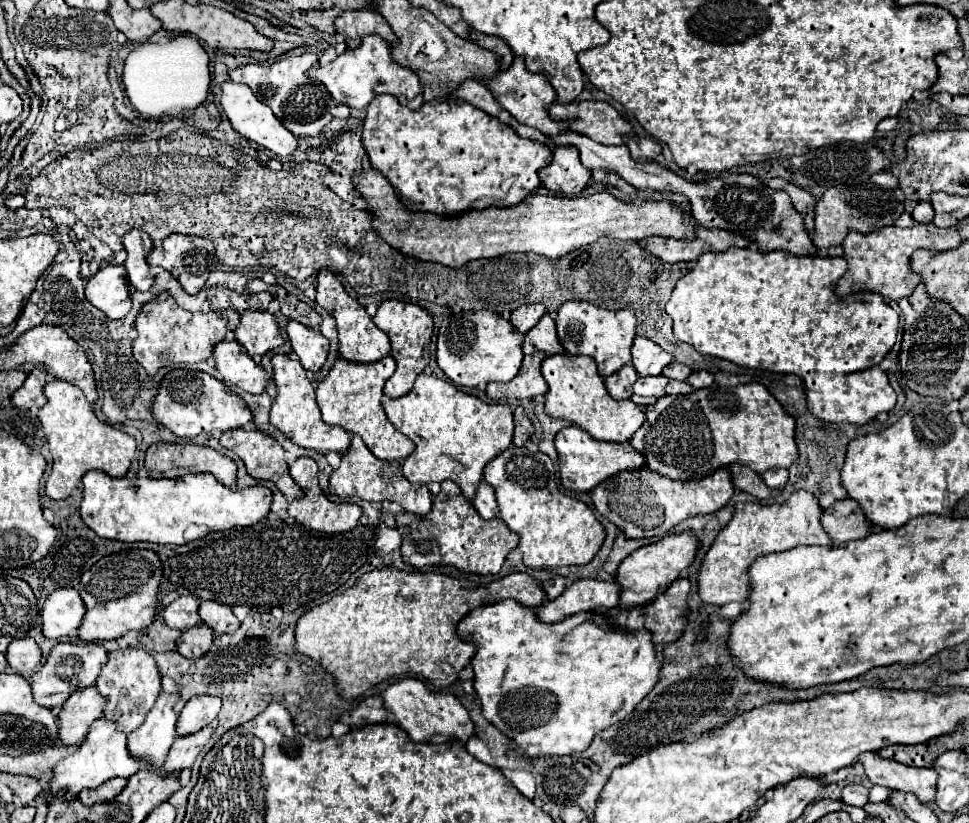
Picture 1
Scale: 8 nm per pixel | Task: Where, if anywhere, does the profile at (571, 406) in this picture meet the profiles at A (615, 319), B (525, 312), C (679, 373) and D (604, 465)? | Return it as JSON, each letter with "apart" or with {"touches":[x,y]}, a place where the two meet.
{"A":{"touches":[590,357]},"B":"apart","C":"apart","D":{"touches":[595,437]}}

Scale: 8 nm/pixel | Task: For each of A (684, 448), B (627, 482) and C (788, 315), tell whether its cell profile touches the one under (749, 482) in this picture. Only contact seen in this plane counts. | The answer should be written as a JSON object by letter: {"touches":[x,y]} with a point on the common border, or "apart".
{"A":{"touches":[747,466]},"B":{"touches":[731,476]},"C":"apart"}

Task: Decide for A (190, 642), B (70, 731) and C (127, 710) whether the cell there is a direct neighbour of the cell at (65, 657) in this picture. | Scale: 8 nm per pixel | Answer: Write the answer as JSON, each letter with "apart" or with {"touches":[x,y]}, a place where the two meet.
{"A":"apart","B":{"touches":[72,693]},"C":{"touches":[100,670]}}

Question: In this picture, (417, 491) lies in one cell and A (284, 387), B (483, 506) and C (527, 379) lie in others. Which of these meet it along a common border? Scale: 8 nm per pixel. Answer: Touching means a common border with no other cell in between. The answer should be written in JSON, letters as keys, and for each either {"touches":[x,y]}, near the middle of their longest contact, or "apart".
{"A":{"touches":[349,445]},"B":"apart","C":"apart"}

